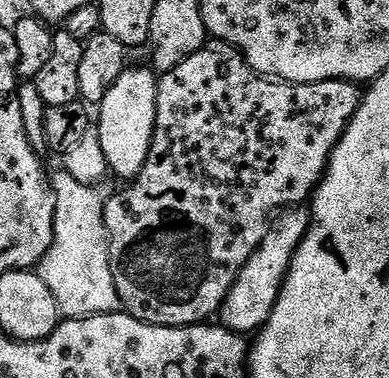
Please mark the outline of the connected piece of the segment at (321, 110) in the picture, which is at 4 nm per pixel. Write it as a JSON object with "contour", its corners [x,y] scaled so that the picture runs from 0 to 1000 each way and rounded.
{"contour":[[[563,108],[527,122],[522,135],[478,151],[468,172],[419,190],[401,225],[401,317],[375,437],[360,450],[360,460],[321,492],[329,495],[321,505],[303,508],[290,526],[285,519],[267,542],[283,712],[293,754],[303,765],[308,812],[355,849],[398,865],[499,865],[542,847],[535,841],[542,833],[548,841],[563,825],[632,690],[643,690],[648,672],[674,648],[674,627],[684,627],[702,571],[722,553],[781,542],[799,529],[812,492],[833,468],[853,397],[869,384],[895,323],[923,288],[928,259],[928,233],[918,222],[897,220],[892,209],[851,209],[815,220],[735,220],[661,198],[656,183],[627,159],[627,148],[604,124]]]}

